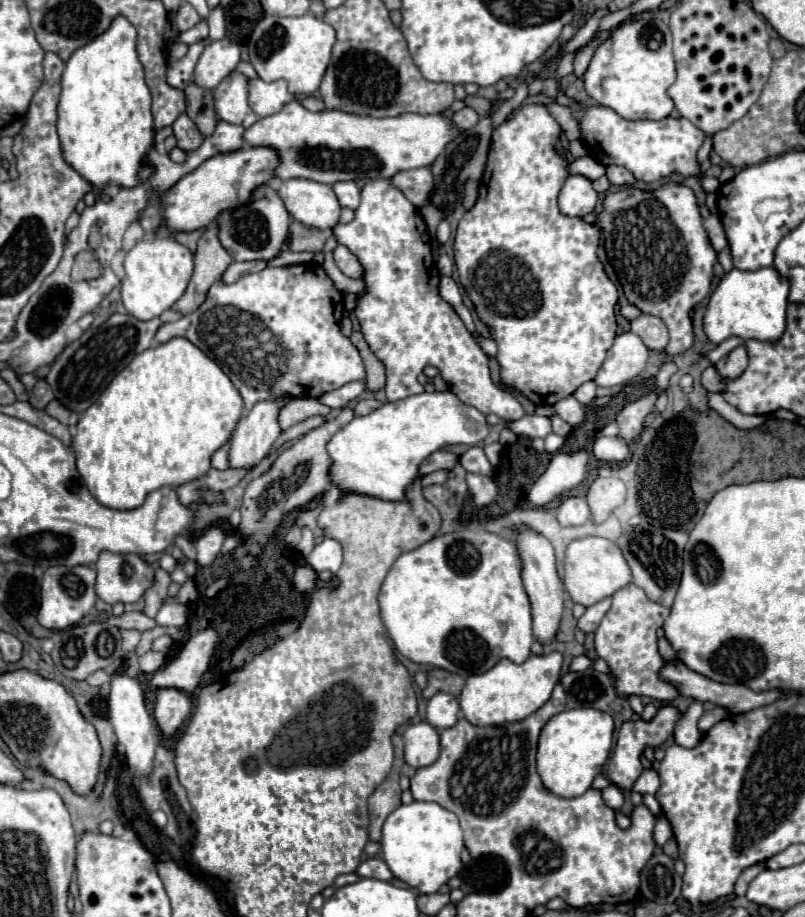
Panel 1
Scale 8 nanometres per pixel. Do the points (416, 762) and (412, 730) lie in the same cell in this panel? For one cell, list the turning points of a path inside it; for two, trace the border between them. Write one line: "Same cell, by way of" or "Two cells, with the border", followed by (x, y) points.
Same cell, by way of (415, 762)

